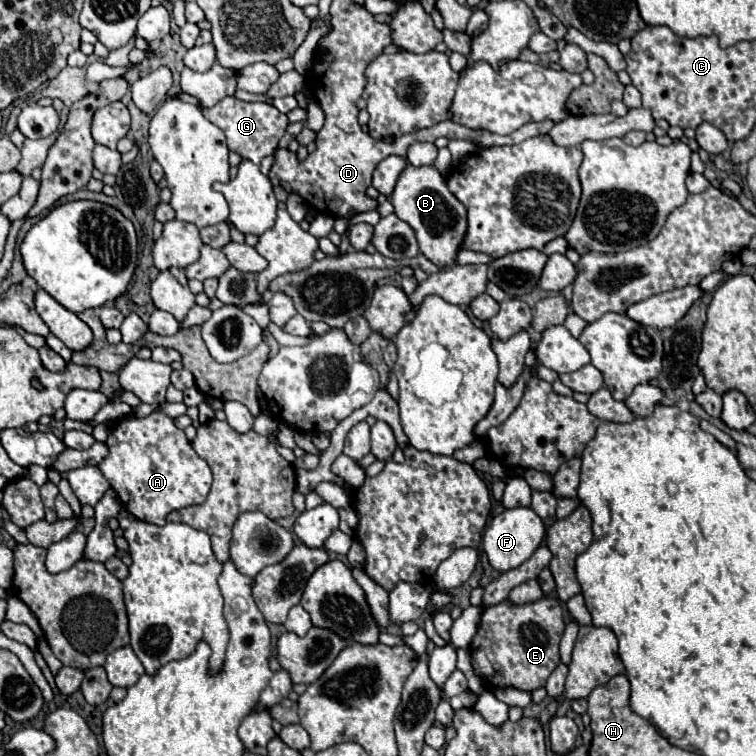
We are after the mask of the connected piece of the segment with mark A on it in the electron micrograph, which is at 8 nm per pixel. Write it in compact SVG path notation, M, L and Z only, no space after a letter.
M159 411L143 419L125 417L117 421L107 445L109 457L105 457L99 469L121 497L123 507L141 521L165 525L167 513L205 501L211 489L209 465L197 457L185 433L175 427L173 419Z

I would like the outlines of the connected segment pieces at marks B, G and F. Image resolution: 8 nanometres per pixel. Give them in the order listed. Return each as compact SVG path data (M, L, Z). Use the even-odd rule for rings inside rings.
M407 163L407 167L397 179L391 203L395 207L395 215L415 229L419 249L429 261L433 261L439 267L455 263L457 251L461 249L461 241L467 229L467 211L463 203L457 201L457 197L447 189L445 177L435 167L415 167Z
M181 93L179 99L187 101L187 103L193 103L193 105L199 105L201 111L203 111L203 115L225 133L229 151L235 151L243 159L249 159L249 161L253 161L257 165L261 163L263 157L275 153L277 143L279 143L279 139L283 137L283 133L285 133L285 129L289 125L285 113L281 113L273 105L261 103L261 101L241 101L237 97L223 97L217 105L205 109L193 95Z
M517 507L517 509L505 509L501 515L497 515L489 527L483 533L483 551L487 553L489 563L493 565L495 571L509 571L525 563L533 551L541 545L545 535L545 527L541 517L533 513L531 507Z

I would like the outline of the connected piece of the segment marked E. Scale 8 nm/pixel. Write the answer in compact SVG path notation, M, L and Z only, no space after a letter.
M543 597L527 605L515 605L505 599L499 605L485 607L477 635L469 647L473 669L483 679L487 691L505 687L535 691L545 685L551 671L559 665L559 639L563 629L563 607L555 597Z

